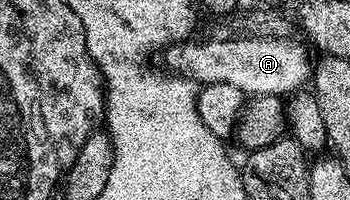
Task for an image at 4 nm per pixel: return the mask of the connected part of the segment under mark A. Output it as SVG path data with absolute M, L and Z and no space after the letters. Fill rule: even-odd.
M206 38L206 43L185 41L168 48L169 63L174 72L184 73L198 84L226 83L235 85L246 97L277 95L288 97L310 82L315 66L309 60L310 48L296 38L279 40L217 40Z

